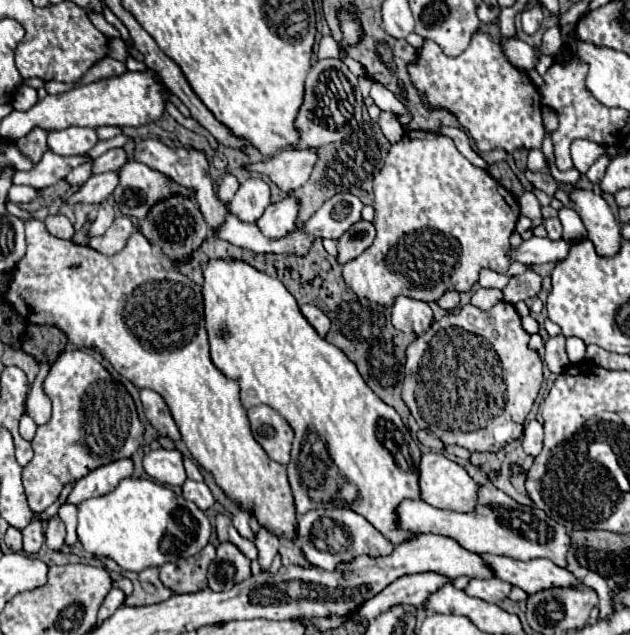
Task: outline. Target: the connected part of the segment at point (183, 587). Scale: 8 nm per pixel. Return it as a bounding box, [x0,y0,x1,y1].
[159,543,215,593]

